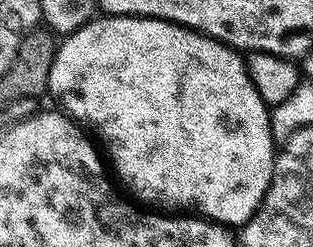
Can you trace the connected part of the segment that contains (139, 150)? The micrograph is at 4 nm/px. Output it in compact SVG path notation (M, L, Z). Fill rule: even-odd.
M103 16L101 19L91 21L78 32L67 36L57 46L48 93L50 97L54 96L58 100L57 108L61 112L77 121L97 138L116 177L116 172L118 172L117 180L120 185L120 180L122 180L121 188L135 202L151 210L165 211L170 215L197 215L207 221L217 221L219 225L244 227L258 213L263 199L268 195L274 178L276 156L276 142L270 126L272 109L264 103L260 91L256 91L256 83L250 77L247 58L239 50L231 49L229 45L206 37L203 33L185 29L183 25L173 25L170 21L153 21L151 17Z

